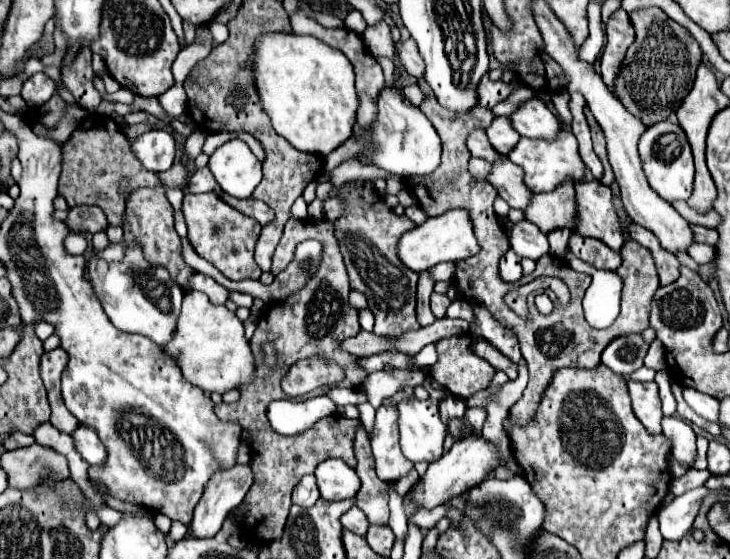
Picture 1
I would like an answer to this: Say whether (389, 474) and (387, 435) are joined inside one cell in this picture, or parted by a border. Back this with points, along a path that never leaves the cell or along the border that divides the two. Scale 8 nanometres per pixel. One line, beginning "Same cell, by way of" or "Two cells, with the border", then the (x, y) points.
Same cell, by way of (383, 466)

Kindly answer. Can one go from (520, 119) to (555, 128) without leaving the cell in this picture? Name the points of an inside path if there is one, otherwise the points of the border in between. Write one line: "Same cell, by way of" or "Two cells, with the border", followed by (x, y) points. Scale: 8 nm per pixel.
Same cell, by way of (538, 126)

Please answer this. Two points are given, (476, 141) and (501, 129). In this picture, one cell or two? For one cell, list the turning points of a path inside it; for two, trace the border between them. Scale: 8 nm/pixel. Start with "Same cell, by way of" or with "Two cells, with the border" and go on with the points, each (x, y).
Two cells, with the border (486, 130), (489, 142), (491, 142), (493, 148), (497, 150), (498, 155), (503, 155), (506, 157)

